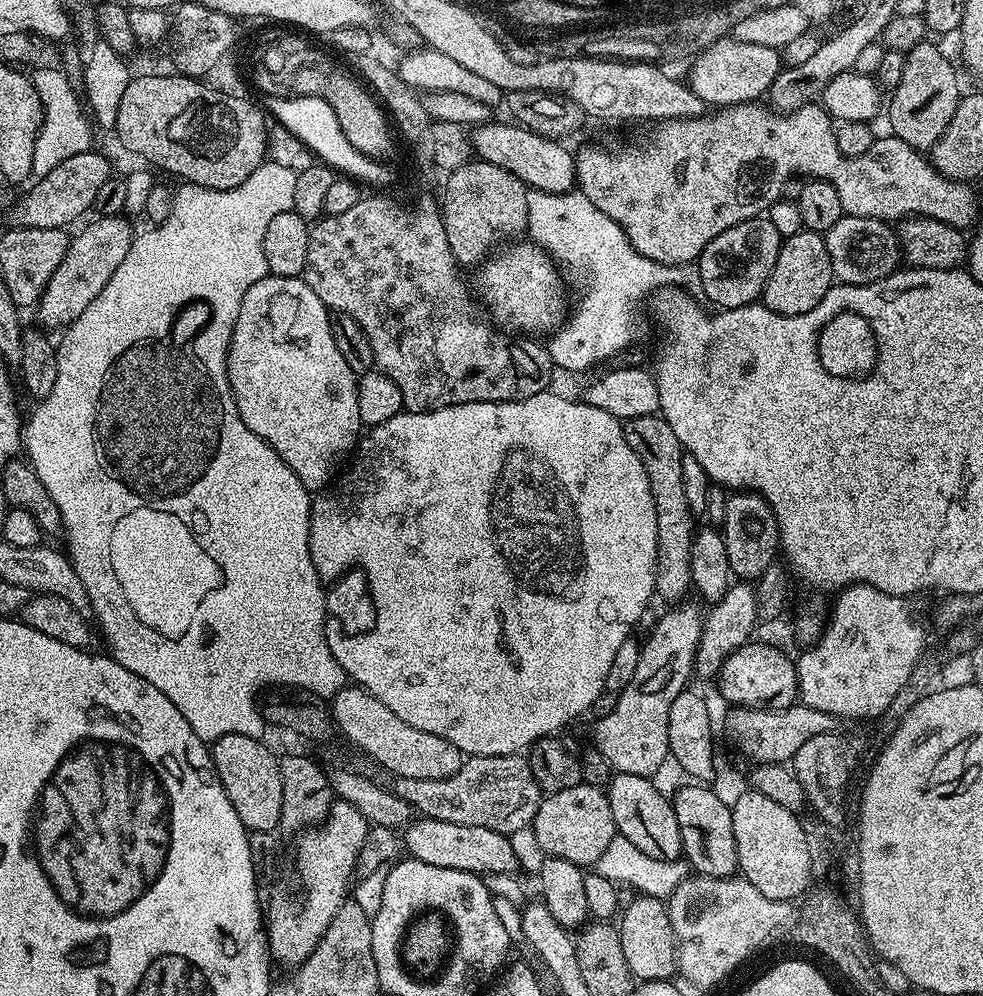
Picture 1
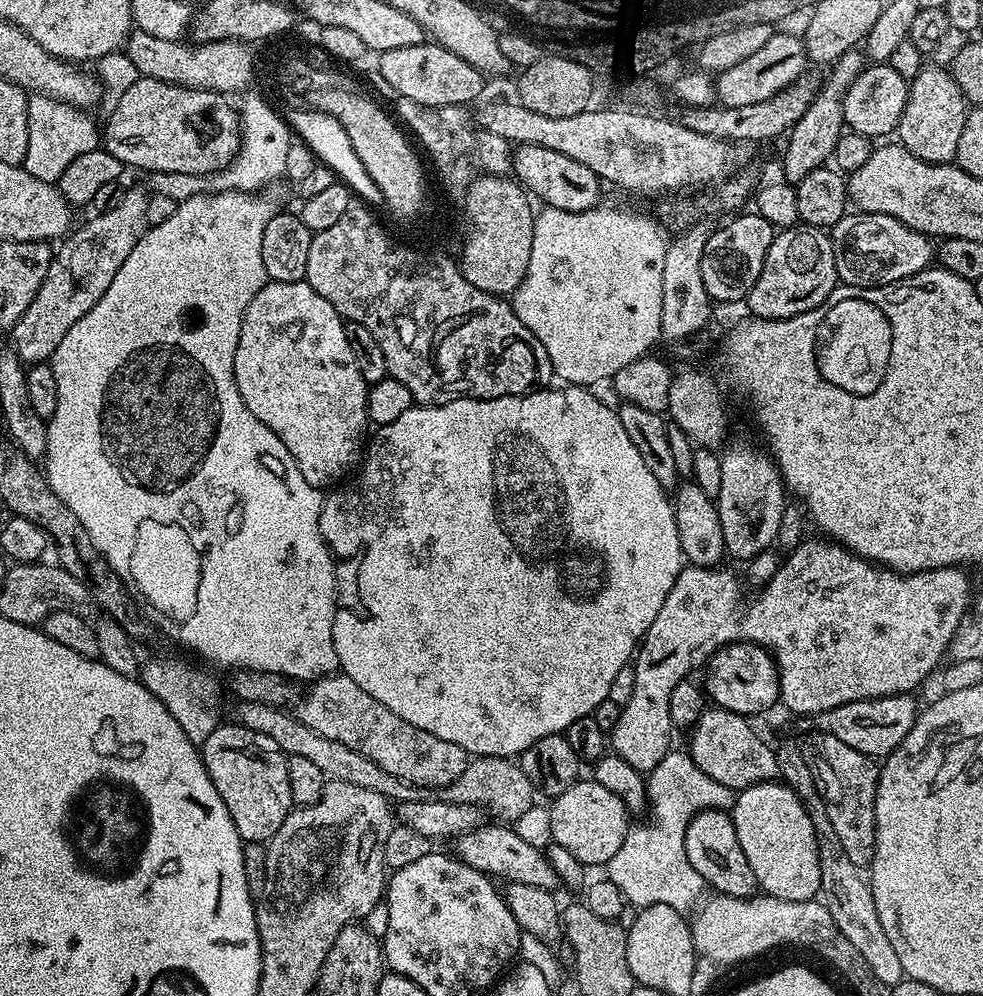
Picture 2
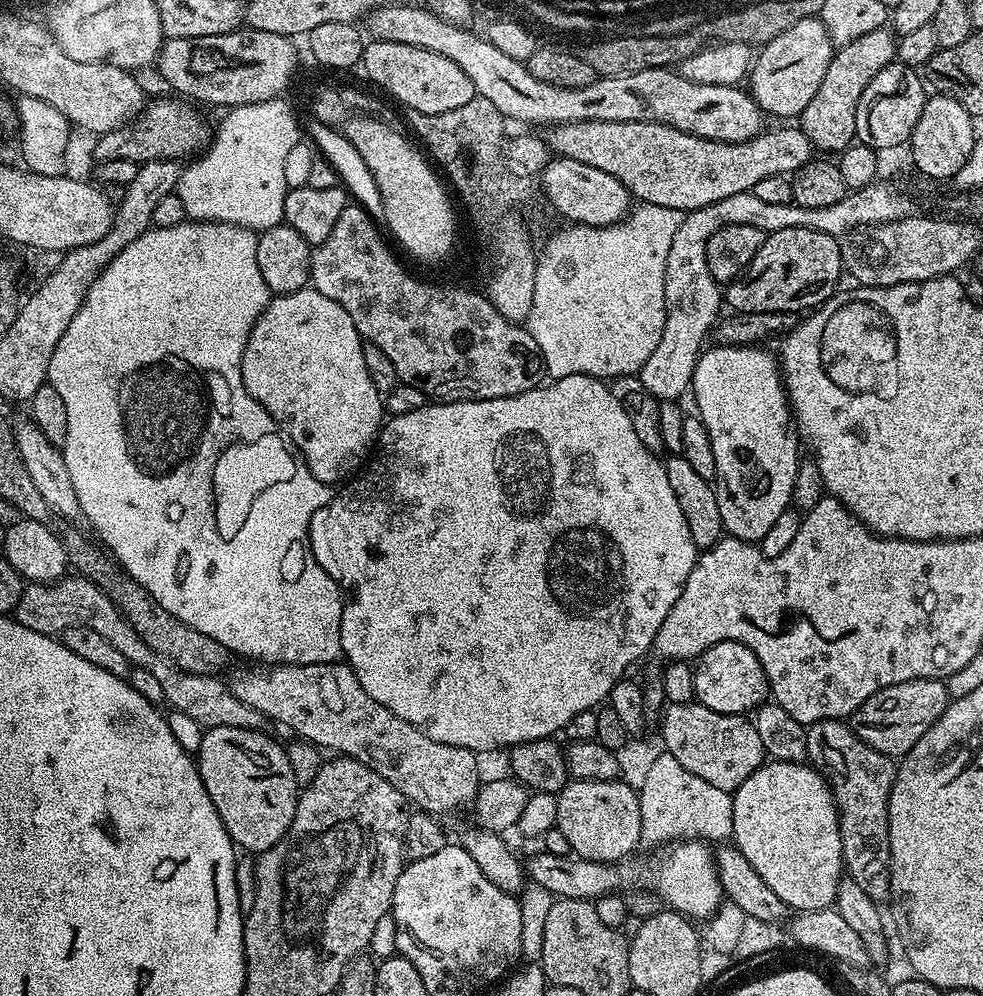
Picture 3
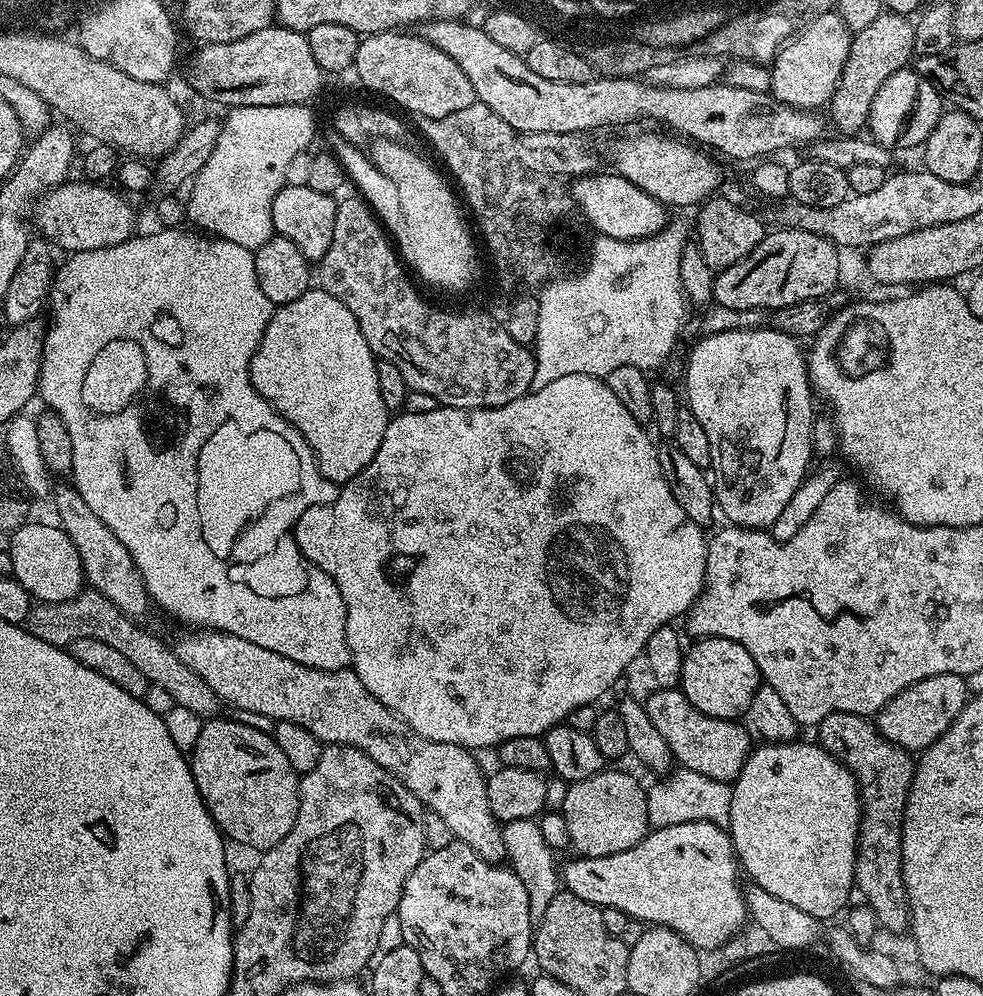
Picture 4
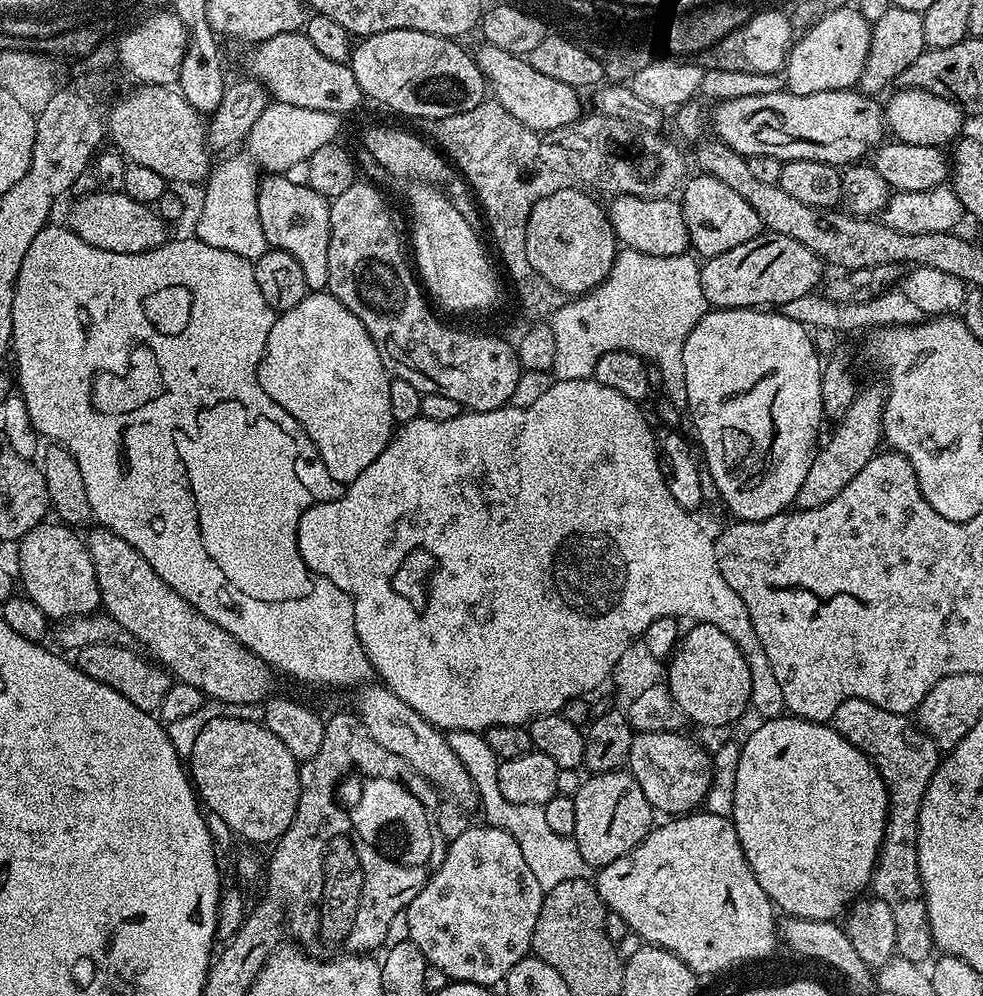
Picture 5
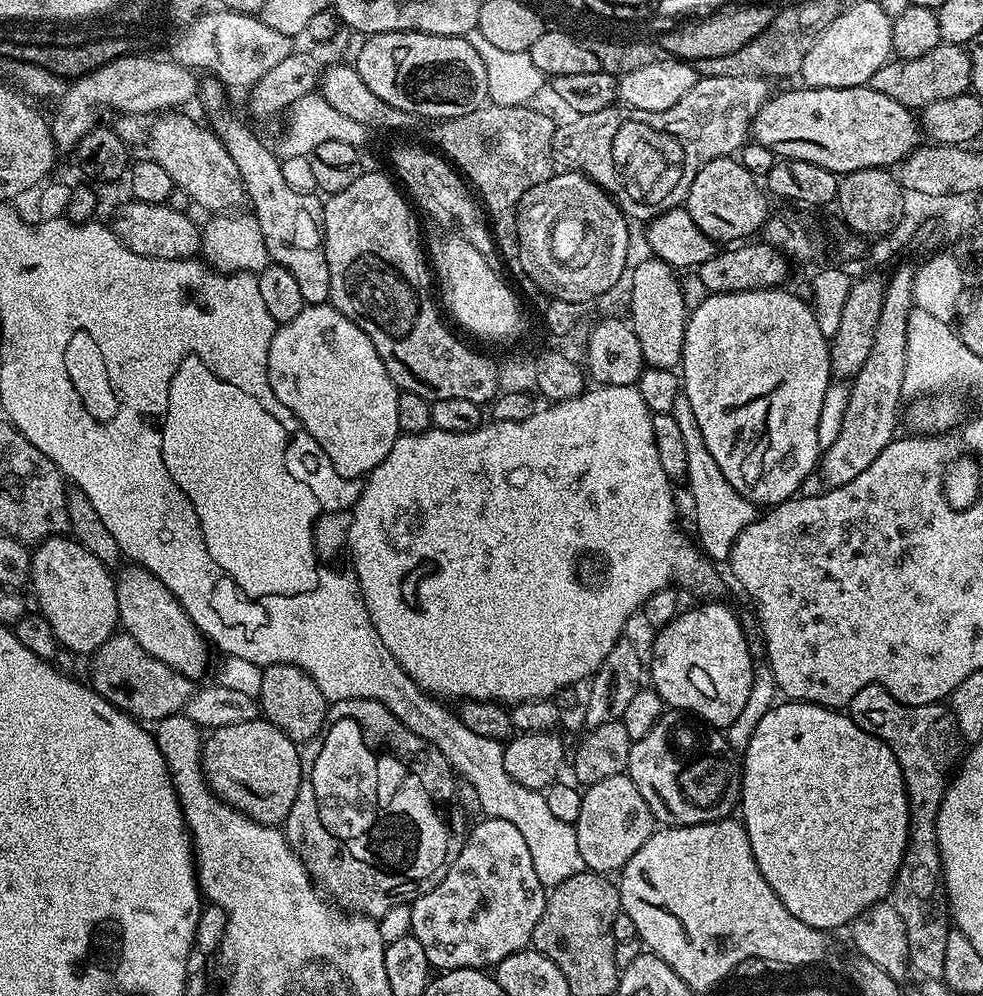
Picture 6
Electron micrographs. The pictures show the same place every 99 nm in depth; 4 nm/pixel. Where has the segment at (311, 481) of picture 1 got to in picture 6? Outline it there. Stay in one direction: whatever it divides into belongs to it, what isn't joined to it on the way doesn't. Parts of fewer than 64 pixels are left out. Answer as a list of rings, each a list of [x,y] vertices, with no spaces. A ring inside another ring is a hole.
[[[331,303],[307,305],[298,318],[277,327],[270,342],[268,381],[270,390],[274,390],[274,398],[296,415],[310,438],[322,446],[334,470],[347,480],[360,480],[373,472],[402,434],[398,426],[401,389],[390,378],[382,358],[378,358],[374,342],[370,342],[370,338],[366,338],[366,334],[362,334],[362,330],[358,330],[358,326]]]

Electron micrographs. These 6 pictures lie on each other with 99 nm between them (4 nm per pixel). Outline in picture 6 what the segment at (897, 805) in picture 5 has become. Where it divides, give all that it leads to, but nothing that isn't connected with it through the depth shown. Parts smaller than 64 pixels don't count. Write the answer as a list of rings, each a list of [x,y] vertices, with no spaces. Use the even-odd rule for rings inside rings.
[[[877,684],[854,694],[847,715],[866,734],[881,740],[898,760],[908,795],[910,826],[908,849],[892,884],[890,903],[906,926],[909,943],[909,965],[924,980],[943,980],[946,970],[946,938],[950,931],[948,898],[944,891],[944,871],[938,850],[938,810],[954,769],[961,763],[962,737],[956,729],[951,707],[943,703],[910,706],[898,702]]]

